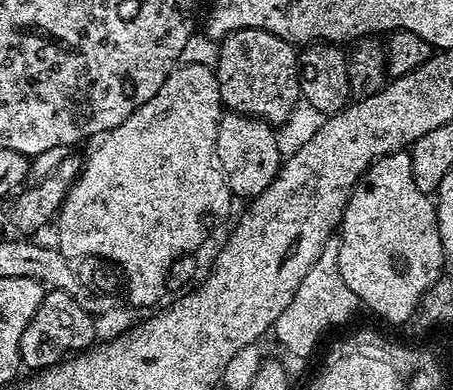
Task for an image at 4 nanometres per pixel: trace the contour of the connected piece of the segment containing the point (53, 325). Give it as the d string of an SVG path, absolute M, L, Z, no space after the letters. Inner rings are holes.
M47 291L36 314L32 314L32 322L24 326L24 334L20 338L22 368L26 370L51 368L71 354L89 349L95 343L94 324L96 324L95 317L85 312L67 292Z

